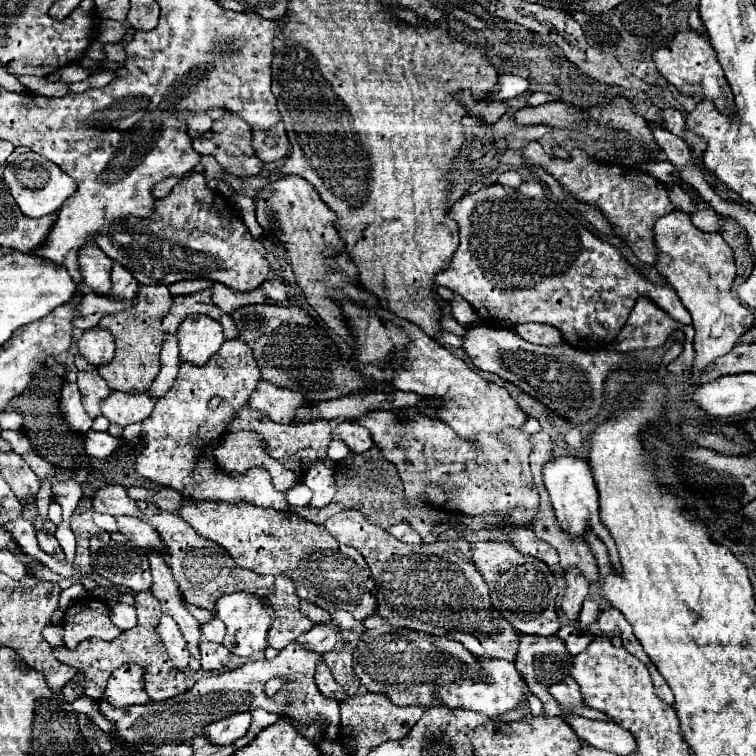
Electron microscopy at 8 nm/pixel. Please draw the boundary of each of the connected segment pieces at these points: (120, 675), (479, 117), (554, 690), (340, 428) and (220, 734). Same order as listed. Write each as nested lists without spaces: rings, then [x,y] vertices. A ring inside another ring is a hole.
[[[126,663],[118,667],[106,685],[106,699],[116,705],[116,707],[128,707],[128,705],[138,705],[138,703],[148,703],[150,697],[144,689],[144,667]]]
[[[460,91],[460,103],[468,111],[468,117],[476,119],[478,125],[495,124],[506,112],[508,104],[502,101],[476,101],[472,91]]]
[[[572,677],[564,679],[562,683],[552,685],[552,687],[550,687],[550,693],[552,693],[552,697],[554,697],[560,705],[564,705],[564,707],[584,705],[584,699],[582,699],[580,687],[578,687],[578,683],[576,683]]]
[[[344,421],[336,425],[336,435],[354,451],[354,453],[366,453],[372,443],[372,435],[366,427],[362,427],[358,421]]]
[[[250,711],[236,713],[236,715],[230,715],[228,719],[210,723],[204,729],[204,737],[212,745],[232,745],[236,739],[240,739],[246,733],[248,725],[250,725]]]

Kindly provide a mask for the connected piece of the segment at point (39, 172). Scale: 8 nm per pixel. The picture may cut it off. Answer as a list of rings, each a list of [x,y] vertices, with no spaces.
[[[26,153],[16,157],[12,163],[4,167],[2,179],[14,197],[16,205],[26,217],[42,217],[48,213],[54,213],[60,209],[60,205],[76,191],[76,183],[52,161],[36,155],[36,153]]]

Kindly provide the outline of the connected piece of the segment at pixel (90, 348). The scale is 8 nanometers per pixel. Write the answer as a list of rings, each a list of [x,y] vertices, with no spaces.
[[[88,329],[78,341],[80,355],[92,365],[106,365],[114,359],[114,339],[106,329]]]

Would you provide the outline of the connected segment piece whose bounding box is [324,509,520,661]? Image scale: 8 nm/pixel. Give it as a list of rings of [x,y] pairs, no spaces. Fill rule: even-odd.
[[[356,509],[336,513],[324,527],[336,541],[364,555],[376,581],[378,615],[390,625],[454,639],[480,659],[516,659],[520,633],[492,607],[488,585],[474,565],[472,545],[464,537],[408,545],[394,539],[388,531],[370,525]]]

